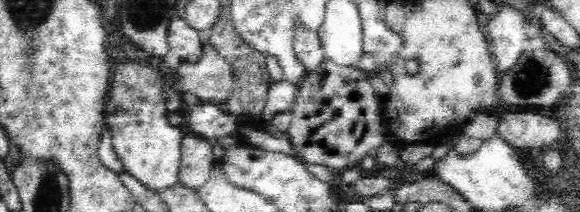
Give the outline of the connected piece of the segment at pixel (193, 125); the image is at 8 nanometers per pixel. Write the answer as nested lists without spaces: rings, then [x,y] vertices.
[[[197,105],[187,111],[185,127],[189,133],[195,133],[197,137],[215,143],[221,137],[237,133],[235,129],[235,117],[225,115],[217,105]]]

